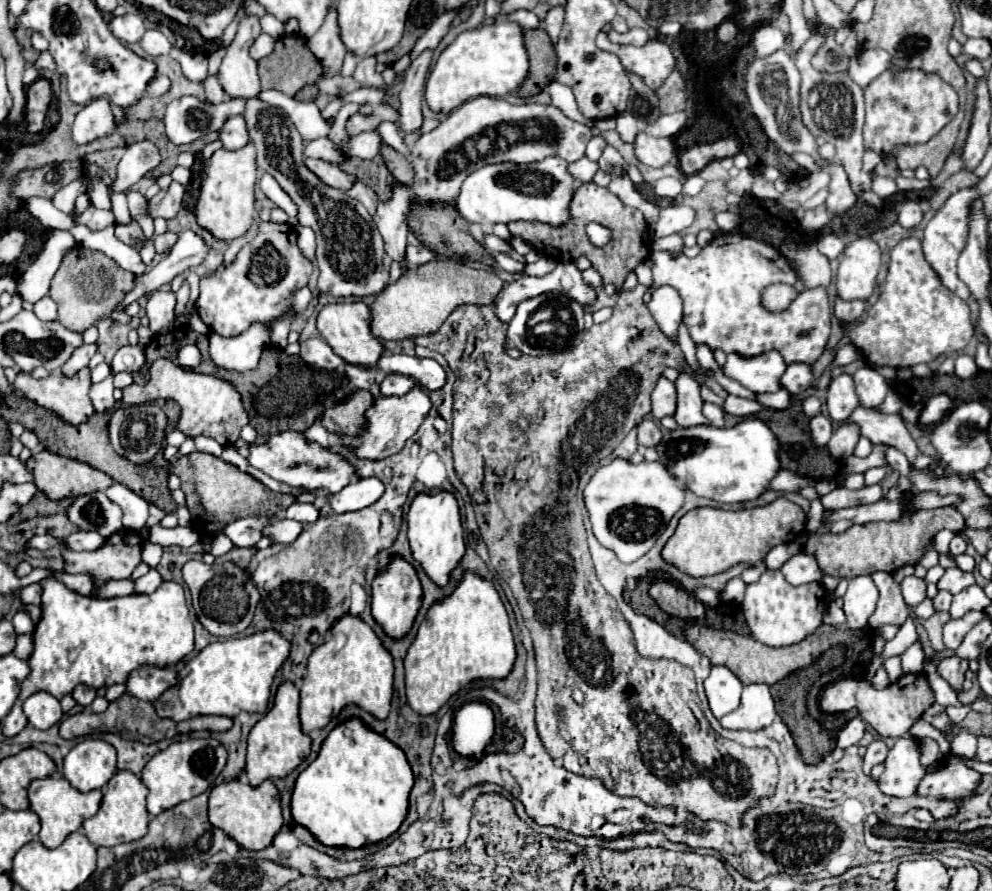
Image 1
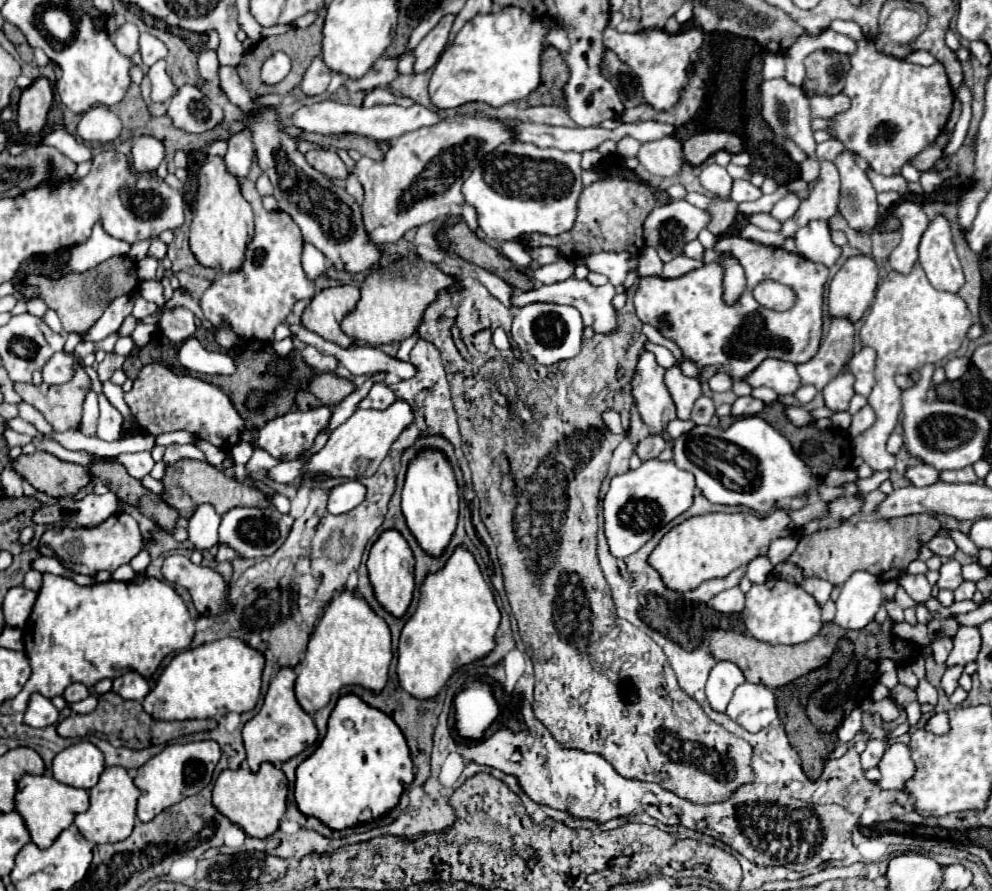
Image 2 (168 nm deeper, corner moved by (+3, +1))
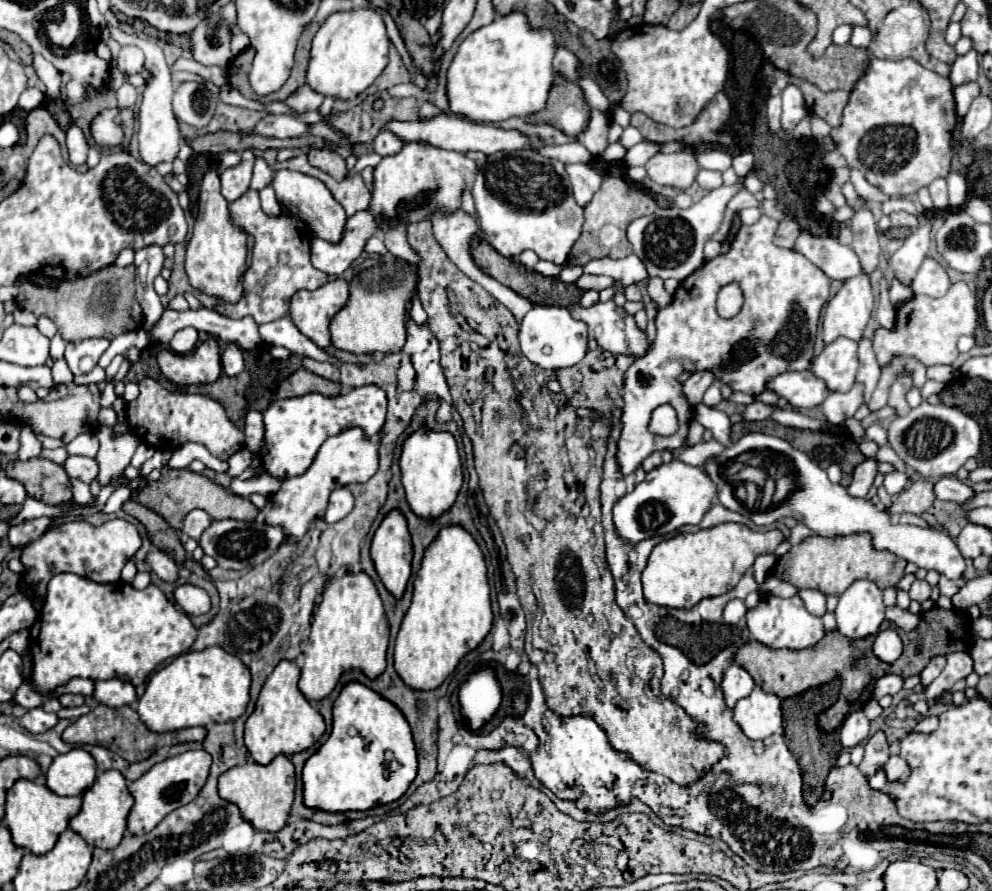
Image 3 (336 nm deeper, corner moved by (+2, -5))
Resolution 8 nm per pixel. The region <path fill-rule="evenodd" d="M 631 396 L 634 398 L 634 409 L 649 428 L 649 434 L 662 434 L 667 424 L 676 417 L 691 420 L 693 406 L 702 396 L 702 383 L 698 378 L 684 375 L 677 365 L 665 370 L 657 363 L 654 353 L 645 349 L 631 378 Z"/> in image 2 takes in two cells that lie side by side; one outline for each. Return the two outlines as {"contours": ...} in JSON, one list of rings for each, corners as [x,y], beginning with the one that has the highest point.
{"contours":[[[[645,349],[631,378],[634,409],[649,428],[649,434],[662,434],[667,424],[676,419],[676,405],[665,385],[665,373],[654,353]]],[[[677,365],[666,369],[664,382],[676,405],[676,417],[691,420],[693,406],[702,396],[702,383],[698,378],[684,375]]]]}

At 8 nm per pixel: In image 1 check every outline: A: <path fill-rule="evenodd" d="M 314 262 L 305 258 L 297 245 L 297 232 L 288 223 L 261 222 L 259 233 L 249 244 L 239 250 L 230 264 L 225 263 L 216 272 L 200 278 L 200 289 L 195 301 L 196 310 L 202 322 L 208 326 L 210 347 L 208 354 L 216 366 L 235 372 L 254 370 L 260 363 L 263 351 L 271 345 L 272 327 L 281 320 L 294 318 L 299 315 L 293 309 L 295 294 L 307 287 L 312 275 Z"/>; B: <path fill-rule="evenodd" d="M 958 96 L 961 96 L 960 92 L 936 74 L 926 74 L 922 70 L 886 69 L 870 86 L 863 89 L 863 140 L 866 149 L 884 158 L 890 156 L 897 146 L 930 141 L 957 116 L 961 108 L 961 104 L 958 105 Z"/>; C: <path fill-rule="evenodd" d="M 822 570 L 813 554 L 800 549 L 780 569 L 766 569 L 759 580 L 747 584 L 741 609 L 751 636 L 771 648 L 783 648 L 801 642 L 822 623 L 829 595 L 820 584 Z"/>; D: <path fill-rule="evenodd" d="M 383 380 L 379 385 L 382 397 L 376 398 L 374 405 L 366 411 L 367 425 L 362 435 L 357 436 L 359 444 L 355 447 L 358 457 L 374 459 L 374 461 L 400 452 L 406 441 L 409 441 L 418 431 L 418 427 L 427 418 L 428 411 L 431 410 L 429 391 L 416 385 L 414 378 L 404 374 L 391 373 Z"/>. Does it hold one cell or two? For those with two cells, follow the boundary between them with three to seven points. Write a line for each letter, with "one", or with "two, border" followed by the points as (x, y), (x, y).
A: two, border (291, 306), (272, 319), (255, 321), (236, 335), (226, 336), (210, 331)
B: one
C: two, border (778, 569), (785, 579), (794, 585), (810, 581), (817, 581), (819, 583)
D: two, border (417, 385), (414, 385), (402, 395), (382, 396)

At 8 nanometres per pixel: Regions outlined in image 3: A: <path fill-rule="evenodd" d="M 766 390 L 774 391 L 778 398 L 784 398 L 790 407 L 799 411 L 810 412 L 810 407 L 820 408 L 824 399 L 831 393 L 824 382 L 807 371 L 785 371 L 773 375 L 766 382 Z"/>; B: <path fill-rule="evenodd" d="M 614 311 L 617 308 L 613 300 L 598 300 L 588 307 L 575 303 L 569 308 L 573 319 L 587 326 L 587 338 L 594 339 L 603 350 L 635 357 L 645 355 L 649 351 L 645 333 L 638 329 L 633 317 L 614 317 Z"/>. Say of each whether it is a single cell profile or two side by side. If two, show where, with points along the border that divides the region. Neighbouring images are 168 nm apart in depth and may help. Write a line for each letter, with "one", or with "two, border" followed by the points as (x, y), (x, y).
A: one
B: one

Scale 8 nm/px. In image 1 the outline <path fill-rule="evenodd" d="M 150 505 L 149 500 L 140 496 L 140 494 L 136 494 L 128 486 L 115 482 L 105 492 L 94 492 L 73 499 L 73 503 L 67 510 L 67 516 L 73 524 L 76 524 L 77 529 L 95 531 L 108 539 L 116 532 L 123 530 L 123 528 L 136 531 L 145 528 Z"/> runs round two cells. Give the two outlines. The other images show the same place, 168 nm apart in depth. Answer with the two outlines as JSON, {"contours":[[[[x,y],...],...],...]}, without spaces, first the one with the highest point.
{"contours":[[[[118,482],[107,488],[105,494],[111,502],[115,502],[122,508],[124,528],[138,531],[146,527],[146,520],[149,517],[148,508],[151,505],[149,500]]],[[[102,491],[73,499],[67,516],[77,529],[98,532],[106,539],[124,528],[122,508]]]]}

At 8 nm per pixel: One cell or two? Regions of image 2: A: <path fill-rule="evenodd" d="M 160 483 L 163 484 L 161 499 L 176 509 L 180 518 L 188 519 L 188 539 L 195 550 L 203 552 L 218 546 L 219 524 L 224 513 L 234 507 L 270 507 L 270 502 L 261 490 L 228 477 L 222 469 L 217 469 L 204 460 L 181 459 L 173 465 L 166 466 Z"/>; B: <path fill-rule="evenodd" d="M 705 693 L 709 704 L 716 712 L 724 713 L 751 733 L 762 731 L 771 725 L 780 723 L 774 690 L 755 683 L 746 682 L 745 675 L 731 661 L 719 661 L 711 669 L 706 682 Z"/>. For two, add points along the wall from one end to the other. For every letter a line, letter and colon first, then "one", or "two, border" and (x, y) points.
A: two, border (221, 515), (209, 503), (203, 502), (194, 509), (189, 519)
B: two, border (746, 682), (741, 683), (733, 691), (726, 711)

